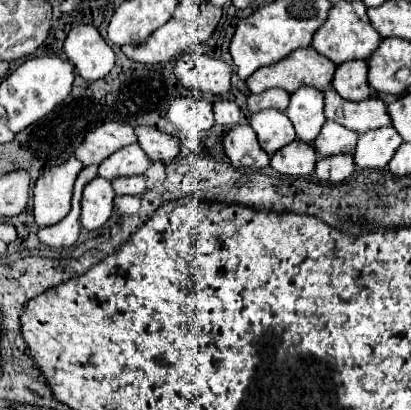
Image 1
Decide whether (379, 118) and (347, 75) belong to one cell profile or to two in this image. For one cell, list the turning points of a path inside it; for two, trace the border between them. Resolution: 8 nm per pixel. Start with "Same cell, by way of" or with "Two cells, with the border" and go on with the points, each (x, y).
Two cells, with the border (331, 88), (334, 88), (345, 100), (351, 102), (367, 101), (368, 99), (370, 99), (370, 97), (373, 97), (374, 95)

